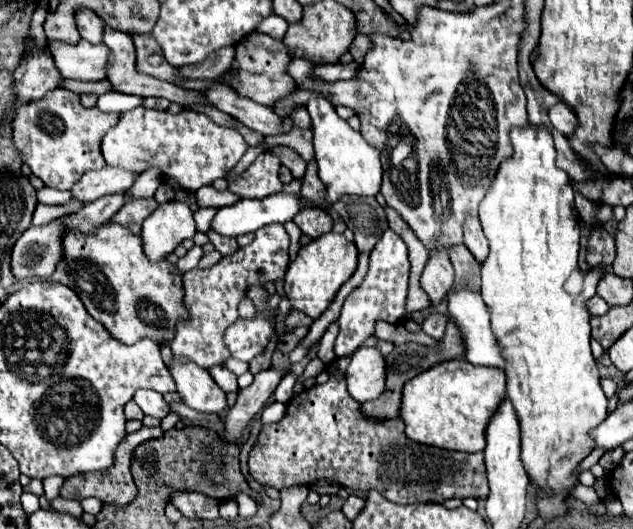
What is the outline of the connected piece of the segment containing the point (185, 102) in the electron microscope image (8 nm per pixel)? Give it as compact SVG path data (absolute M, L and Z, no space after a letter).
M110 26L104 28L104 44L112 50L112 56L110 56L110 70L108 70L108 80L112 82L114 90L116 92L124 92L124 94L136 94L136 96L158 96L158 98L166 98L170 102L176 102L176 104L182 104L182 106L190 106L190 104L208 104L200 92L192 92L192 90L184 90L182 86L176 86L172 82L166 82L166 80L158 80L158 78L152 78L152 76L144 76L144 74L138 74L136 68L134 68L134 62L136 62L136 48L134 48L134 42L132 42L132 36L126 34L126 32L118 32Z

